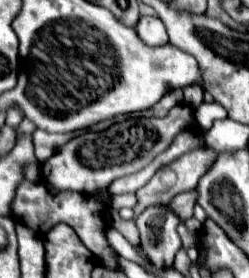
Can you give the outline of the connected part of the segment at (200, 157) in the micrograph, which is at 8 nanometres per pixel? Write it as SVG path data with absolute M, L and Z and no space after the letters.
M204 144L194 152L176 158L172 164L162 166L154 178L136 192L138 204L134 208L134 214L138 216L150 204L168 204L178 192L196 188L200 178L212 168L214 160L216 152Z

